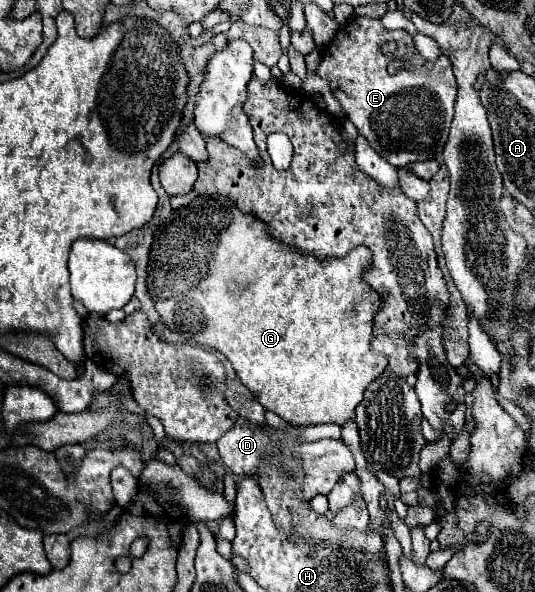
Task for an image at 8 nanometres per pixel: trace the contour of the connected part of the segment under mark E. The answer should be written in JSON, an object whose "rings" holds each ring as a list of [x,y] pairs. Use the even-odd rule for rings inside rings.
{"rings":[[[354,17],[344,27],[338,29],[334,41],[322,51],[322,59],[316,67],[316,75],[330,81],[332,95],[340,101],[346,117],[350,123],[358,125],[358,135],[364,137],[374,151],[380,153],[390,165],[396,169],[406,167],[414,161],[430,161],[430,159],[442,159],[442,149],[448,137],[450,121],[454,115],[454,101],[456,101],[456,79],[452,73],[450,59],[442,53],[438,61],[430,63],[414,49],[412,37],[398,29],[398,31],[386,31],[380,25],[380,19],[368,19],[368,17]],[[386,41],[396,41],[398,47],[394,53],[384,53],[382,45]],[[394,57],[408,59],[406,69],[398,71],[396,75],[388,75],[386,65]]]}

